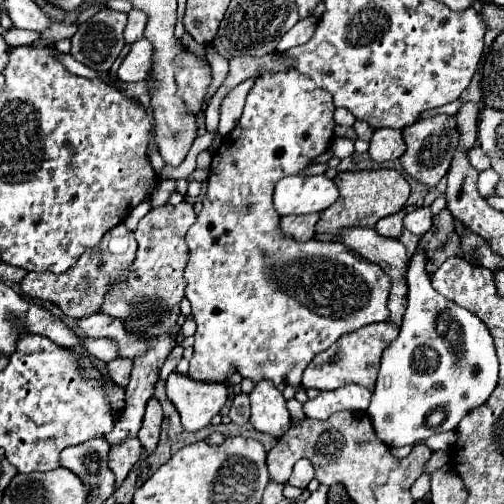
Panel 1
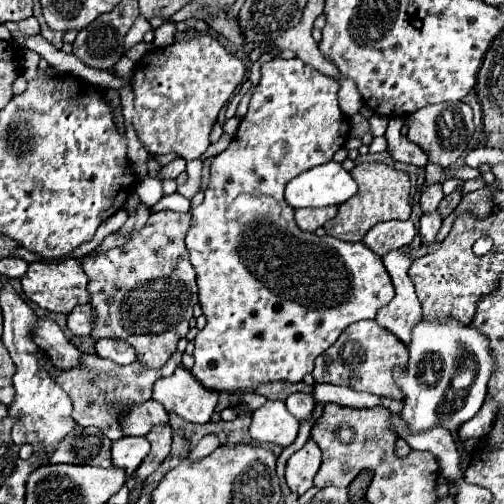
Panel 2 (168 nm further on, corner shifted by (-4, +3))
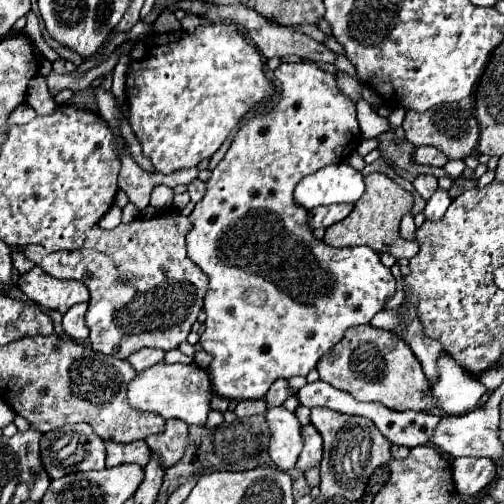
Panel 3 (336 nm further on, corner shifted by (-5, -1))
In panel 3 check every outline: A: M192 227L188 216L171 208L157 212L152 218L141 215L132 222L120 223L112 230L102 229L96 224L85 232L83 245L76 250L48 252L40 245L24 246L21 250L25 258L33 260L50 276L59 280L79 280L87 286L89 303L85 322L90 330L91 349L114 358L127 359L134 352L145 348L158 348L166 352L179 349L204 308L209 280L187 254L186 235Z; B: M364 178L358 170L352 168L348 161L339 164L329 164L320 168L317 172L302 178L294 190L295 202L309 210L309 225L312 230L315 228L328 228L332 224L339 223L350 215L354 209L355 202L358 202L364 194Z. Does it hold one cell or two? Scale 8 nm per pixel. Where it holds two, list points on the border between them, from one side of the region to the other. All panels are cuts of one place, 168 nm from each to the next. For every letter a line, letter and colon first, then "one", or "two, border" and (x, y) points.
A: one
B: two, border (354, 204), (349, 202), (331, 203), (329, 205), (313, 207), (309, 211)

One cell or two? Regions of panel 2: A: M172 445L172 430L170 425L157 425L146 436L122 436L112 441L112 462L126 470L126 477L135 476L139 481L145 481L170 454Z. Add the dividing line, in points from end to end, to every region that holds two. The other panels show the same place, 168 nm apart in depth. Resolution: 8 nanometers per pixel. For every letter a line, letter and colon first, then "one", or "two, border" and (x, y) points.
A: two, border (146, 436), (146, 440), (149, 443), (149, 451), (136, 468), (134, 475)

